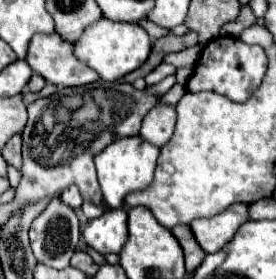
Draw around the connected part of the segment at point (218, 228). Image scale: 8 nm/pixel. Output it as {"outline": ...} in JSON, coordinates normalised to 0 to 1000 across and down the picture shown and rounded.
{"outline":[[[859,728],[772,778],[707,785],[692,799],[692,821],[743,907],[786,907],[844,857],[844,842],[888,792],[902,792],[902,735]]]}

